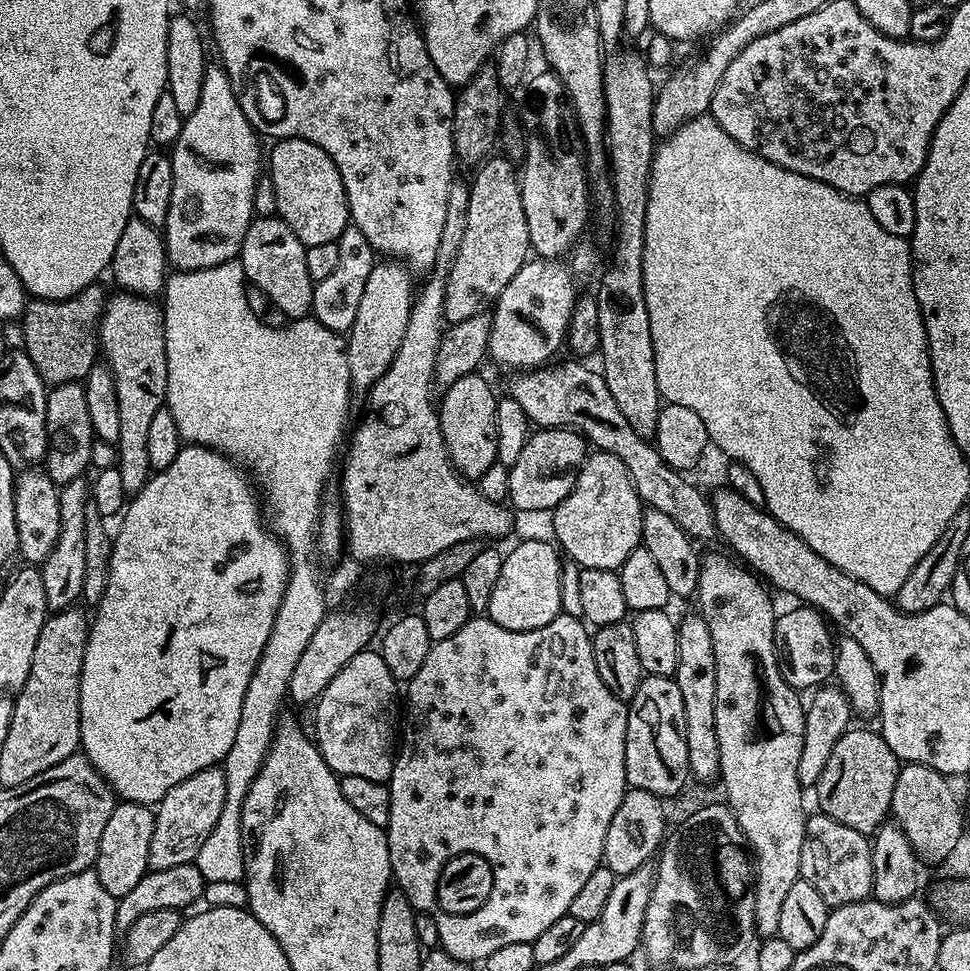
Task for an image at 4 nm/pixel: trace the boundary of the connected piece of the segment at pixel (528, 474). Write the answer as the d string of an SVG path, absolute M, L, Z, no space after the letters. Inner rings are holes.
M539 429L529 435L521 457L509 469L509 505L515 511L551 511L568 496L576 484L576 476L587 459L588 446L583 436L572 429Z

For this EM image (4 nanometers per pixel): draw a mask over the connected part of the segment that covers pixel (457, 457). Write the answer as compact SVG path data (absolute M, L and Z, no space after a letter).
M480 374L463 376L458 378L458 382L447 385L444 401L441 399L438 404L440 413L440 429L444 435L444 445L448 448L448 453L452 459L452 464L457 472L469 482L479 481L490 466L497 463L496 459L496 401L497 393L492 393L492 388L480 377Z

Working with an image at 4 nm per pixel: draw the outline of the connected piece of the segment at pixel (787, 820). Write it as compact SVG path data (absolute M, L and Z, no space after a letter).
M704 556L700 565L700 577L696 587L696 596L700 600L699 611L707 621L714 638L714 656L716 658L716 705L714 706L714 724L718 734L718 750L720 751L720 774L719 779L724 780L724 792L726 803L736 816L736 821L740 823L740 829L744 832L746 843L754 857L754 914L756 915L757 937L767 938L778 933L778 917L782 915L782 905L786 899L786 894L790 891L790 886L800 879L800 863L802 862L802 842L806 834L806 822L808 816L804 812L804 792L800 789L802 777L800 774L800 759L802 758L802 746L804 745L804 713L805 705L800 705L801 693L795 688L791 688L786 682L786 678L780 672L780 662L776 654L776 617L777 609L772 609L772 600L768 597L769 589L747 567L735 564L732 560L727 560L724 556Z

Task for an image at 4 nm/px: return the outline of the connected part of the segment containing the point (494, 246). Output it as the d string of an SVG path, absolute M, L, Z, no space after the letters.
M501 155L485 159L475 169L476 177L470 180L466 238L462 240L462 250L458 252L446 282L444 318L449 325L481 315L499 298L502 290L506 290L510 278L514 278L514 274L518 274L530 259L530 226L526 226L526 210L522 208L520 177L507 160L509 157Z

